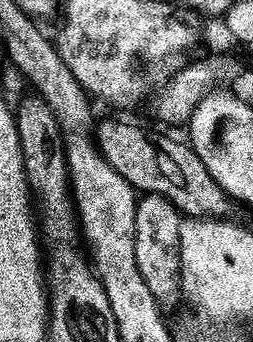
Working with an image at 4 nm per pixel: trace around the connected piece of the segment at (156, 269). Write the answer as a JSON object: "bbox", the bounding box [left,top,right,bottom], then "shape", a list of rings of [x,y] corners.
{"bbox":[134,194,181,303],"shape":[[[144,194],[136,204],[134,228],[134,256],[138,260],[138,272],[156,297],[157,303],[180,302],[180,223],[181,215],[175,206],[160,194]]]}

